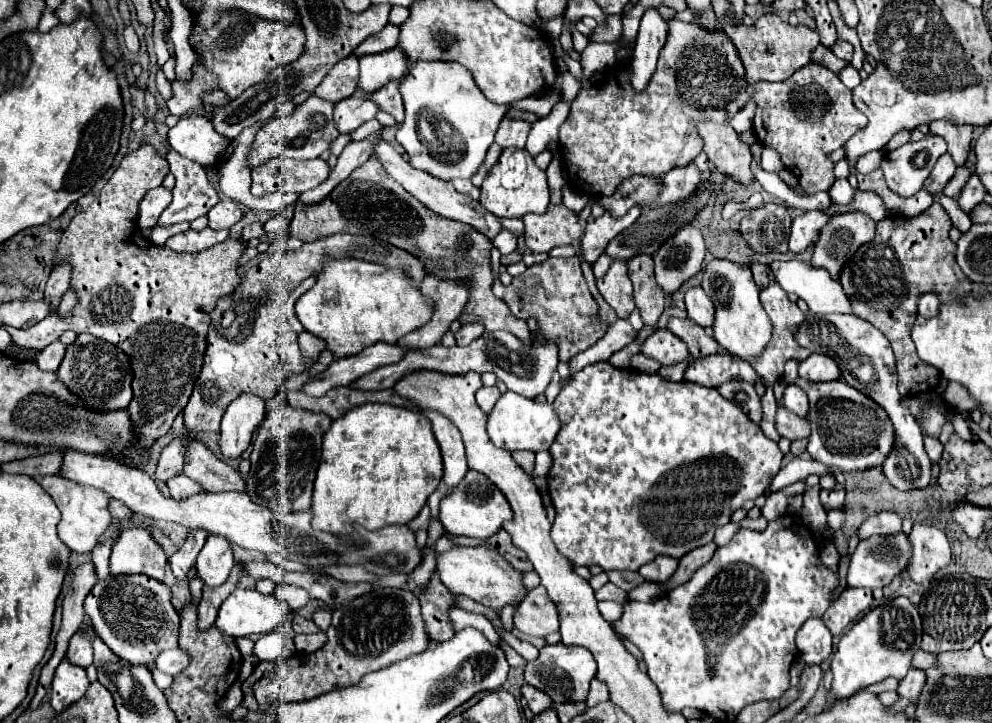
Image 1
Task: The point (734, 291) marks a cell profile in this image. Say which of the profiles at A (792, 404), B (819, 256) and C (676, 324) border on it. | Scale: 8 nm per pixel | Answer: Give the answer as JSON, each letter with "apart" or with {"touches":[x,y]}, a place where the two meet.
{"A":"apart","B":"apart","C":{"touches":[714,338]}}

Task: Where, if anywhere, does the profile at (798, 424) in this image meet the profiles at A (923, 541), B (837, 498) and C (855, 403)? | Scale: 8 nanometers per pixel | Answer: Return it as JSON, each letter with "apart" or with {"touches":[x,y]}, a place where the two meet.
{"A":"apart","B":"apart","C":{"touches":[807,427]}}

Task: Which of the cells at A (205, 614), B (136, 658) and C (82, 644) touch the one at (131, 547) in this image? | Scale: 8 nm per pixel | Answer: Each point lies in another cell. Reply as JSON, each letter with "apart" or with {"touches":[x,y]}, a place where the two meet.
{"A":"apart","B":{"touches":[137,574]},"C":"apart"}

